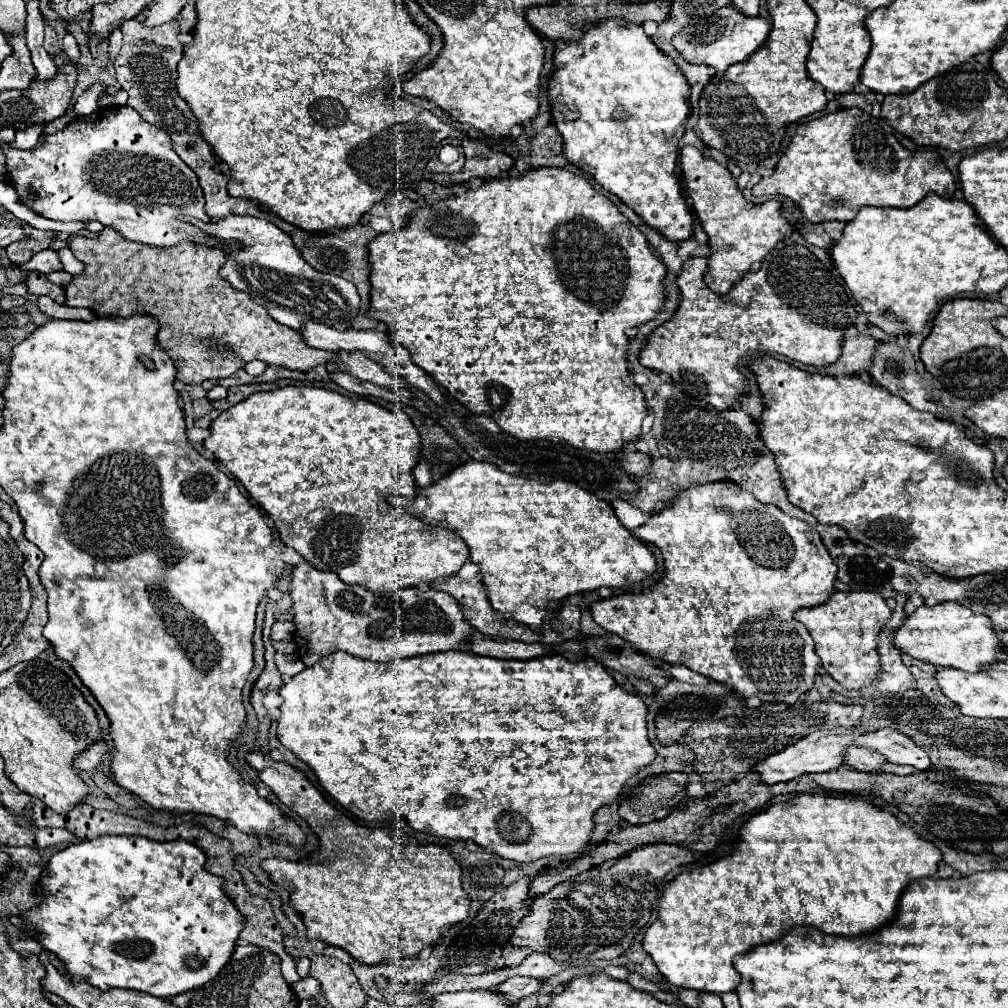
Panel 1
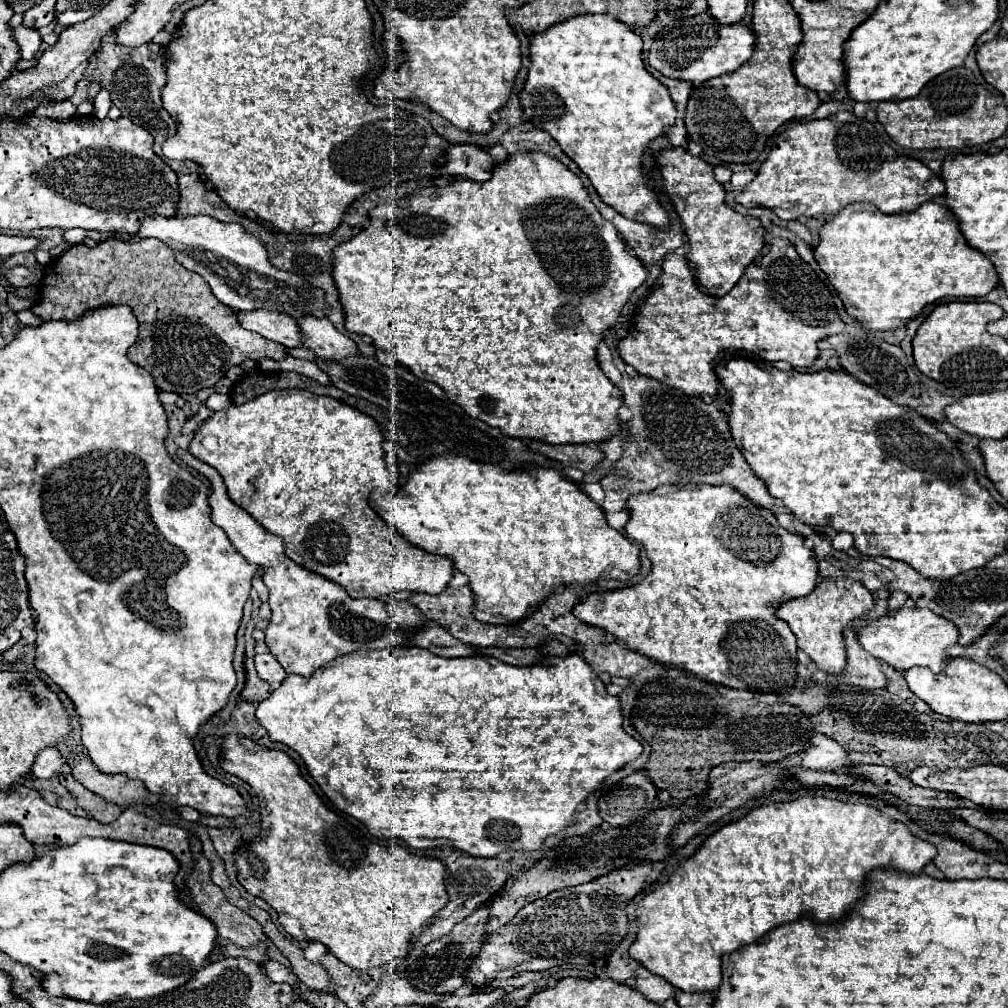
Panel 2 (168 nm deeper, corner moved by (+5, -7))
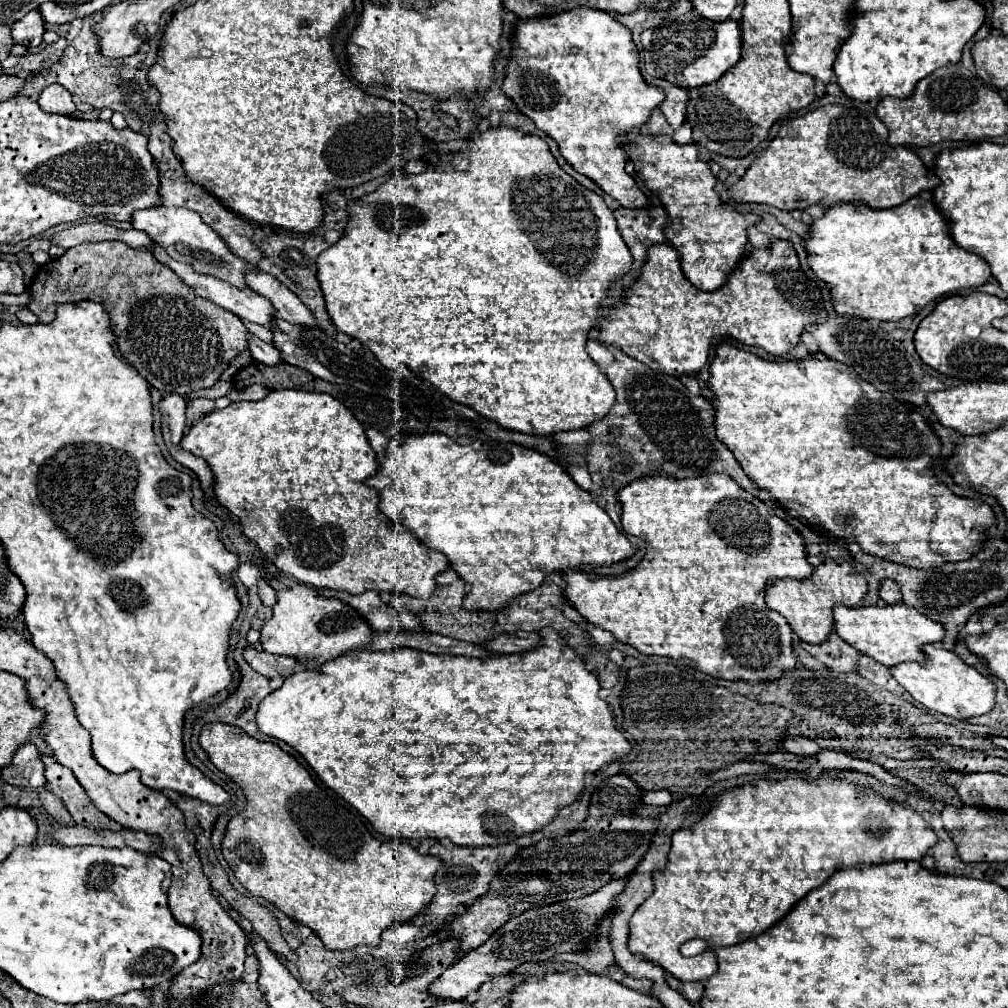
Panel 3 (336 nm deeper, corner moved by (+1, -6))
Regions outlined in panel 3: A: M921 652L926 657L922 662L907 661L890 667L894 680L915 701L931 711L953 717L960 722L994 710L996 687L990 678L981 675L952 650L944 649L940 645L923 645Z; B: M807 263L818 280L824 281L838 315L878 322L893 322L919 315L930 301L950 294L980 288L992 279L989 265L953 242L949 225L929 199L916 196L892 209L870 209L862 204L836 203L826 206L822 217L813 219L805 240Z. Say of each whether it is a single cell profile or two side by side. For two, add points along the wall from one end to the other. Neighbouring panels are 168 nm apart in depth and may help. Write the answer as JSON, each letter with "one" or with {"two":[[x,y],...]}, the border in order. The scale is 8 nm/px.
{"A":"one","B":"one"}

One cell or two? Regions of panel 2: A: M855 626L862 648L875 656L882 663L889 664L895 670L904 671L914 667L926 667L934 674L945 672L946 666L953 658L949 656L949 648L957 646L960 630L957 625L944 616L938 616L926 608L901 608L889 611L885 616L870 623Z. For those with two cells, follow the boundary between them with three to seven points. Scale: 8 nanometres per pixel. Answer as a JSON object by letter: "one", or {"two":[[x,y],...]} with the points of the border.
{"A":"one"}

